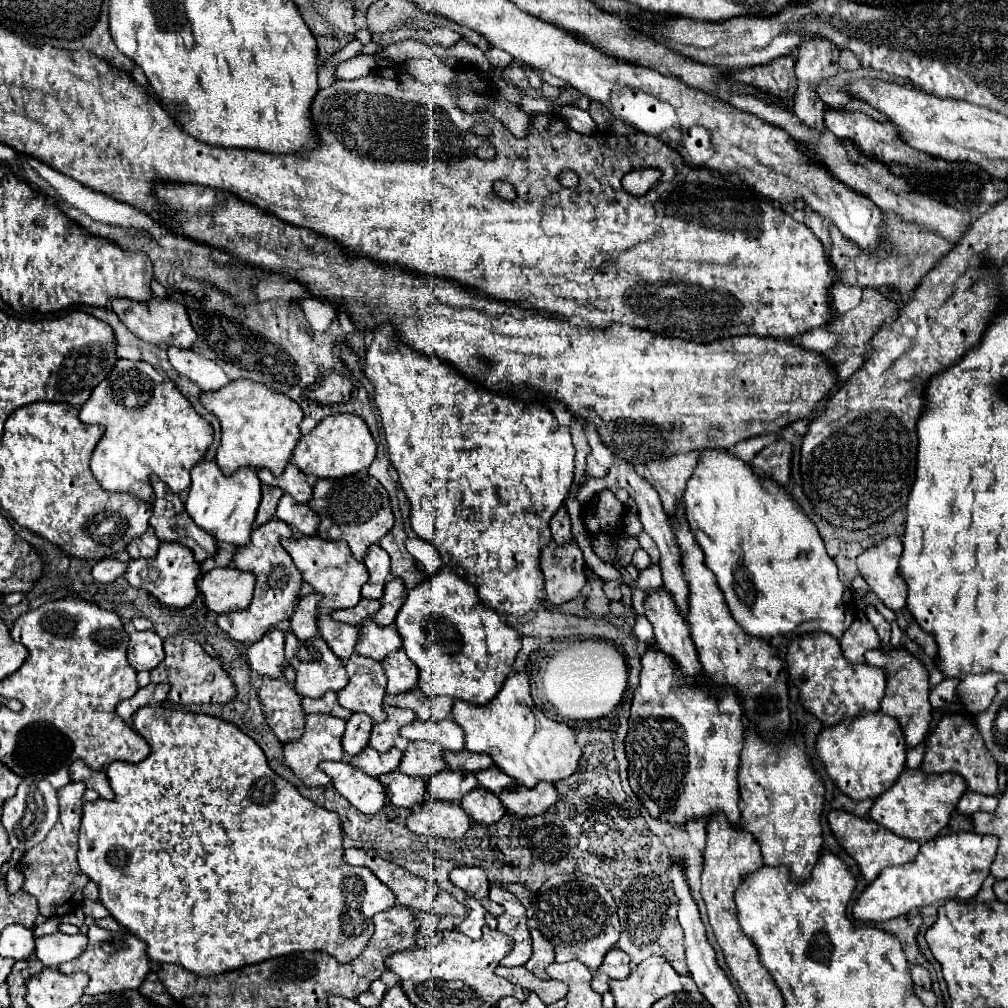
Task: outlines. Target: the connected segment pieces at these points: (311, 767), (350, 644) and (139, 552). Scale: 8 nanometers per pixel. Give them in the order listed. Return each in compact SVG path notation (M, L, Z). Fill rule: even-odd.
M307 714L305 716L305 732L299 740L285 744L285 764L293 770L293 774L307 787L327 786L331 778L319 770L319 762L323 760L343 760L345 752L341 748L341 736L345 730L345 720L327 716L327 714Z
M329 614L319 616L319 630L321 638L331 646L331 650L345 662L353 652L359 638L359 632L351 624L343 624L333 620Z
M149 526L143 536L135 538L131 544L127 544L125 552L131 558L153 558L157 554L157 548L159 548L159 540L157 540L153 528Z

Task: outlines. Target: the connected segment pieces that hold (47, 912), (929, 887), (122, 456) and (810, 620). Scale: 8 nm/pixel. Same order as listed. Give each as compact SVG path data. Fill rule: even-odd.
M69 782L67 786L57 790L59 808L61 808L59 822L49 832L47 840L43 840L43 844L31 848L19 864L21 872L25 874L23 890L37 898L39 912L45 918L49 918L49 916L59 918L71 910L77 910L83 902L83 888L89 882L87 874L83 874L77 864L77 834L79 834L79 826L81 826L83 792L85 792L83 782Z
M977 832L937 836L921 844L919 856L913 862L905 866L885 868L857 898L853 916L863 922L883 922L907 914L913 908L935 904L939 900L971 900L977 896L983 880L989 876L989 866L995 860L997 844L997 836L981 836Z
M117 360L107 380L103 380L91 392L91 398L81 406L79 418L85 424L103 424L107 428L103 440L97 444L91 456L91 470L97 482L105 490L127 492L139 498L141 502L151 502L151 484L149 484L151 474L157 474L165 484L169 484L171 492L175 494L187 490L191 486L189 470L205 456L205 450L213 442L211 424L193 410L189 400L177 390L177 386L169 376L163 376L147 362Z
M709 448L697 452L697 466L683 494L683 508L689 526L705 552L705 564L715 574L733 618L745 632L759 638L817 630L835 638L843 636L855 618L853 606L849 612L849 604L843 600L843 594L849 594L849 590L839 580L837 566L827 554L819 530L783 486L775 484L771 478L757 476L751 464L735 454Z

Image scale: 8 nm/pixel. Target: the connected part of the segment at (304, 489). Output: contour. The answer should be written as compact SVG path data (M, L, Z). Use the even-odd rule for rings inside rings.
M287 464L285 472L281 476L275 476L271 470L267 468L259 468L257 470L259 478L263 484L269 484L269 486L279 486L283 488L287 494L291 494L299 504L307 504L313 496L313 488L309 484L309 478L293 464Z

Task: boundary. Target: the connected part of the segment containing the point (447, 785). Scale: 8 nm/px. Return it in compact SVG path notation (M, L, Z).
M443 770L429 778L427 792L435 800L447 800L447 802L461 802L465 794L477 788L477 780L473 772L451 772Z

